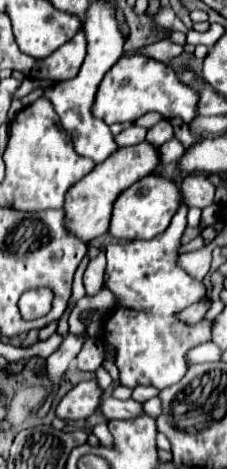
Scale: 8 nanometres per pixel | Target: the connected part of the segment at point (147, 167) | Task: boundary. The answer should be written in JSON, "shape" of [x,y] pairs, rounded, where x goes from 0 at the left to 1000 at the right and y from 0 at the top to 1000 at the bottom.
{"shape":[[[652,303],[529,316],[520,328],[493,328],[485,337],[467,337],[467,345],[423,350],[414,362],[396,371],[379,371],[379,380],[335,388],[291,409],[291,431],[282,431],[291,490],[308,490],[361,516],[396,516],[396,512],[449,503],[476,490],[493,435],[520,422],[520,414],[546,401],[608,388],[626,375],[678,367],[687,354],[696,354],[696,320],[678,311],[661,311]]]}

